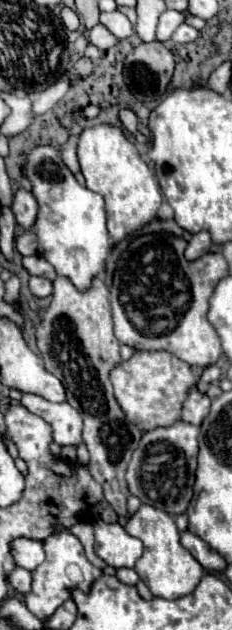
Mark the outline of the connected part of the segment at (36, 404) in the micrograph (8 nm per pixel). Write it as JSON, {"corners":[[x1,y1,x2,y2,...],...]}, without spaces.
{"corners":[[23,394,19,404,29,412,41,416,53,428,53,442,59,444,61,448,81,444,83,420,81,414,75,408,71,408,67,402,55,404,35,394]]}

